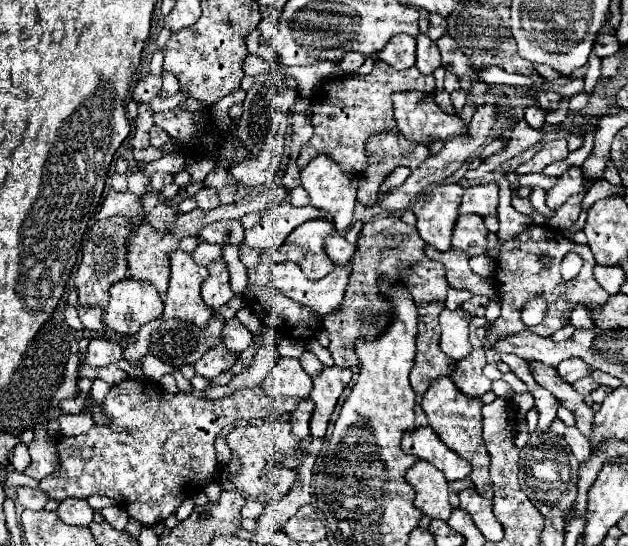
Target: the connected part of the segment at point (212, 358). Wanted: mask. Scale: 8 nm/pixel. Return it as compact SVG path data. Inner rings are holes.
M218 345L210 351L204 353L204 357L200 361L196 361L196 373L206 377L206 379L212 379L228 369L232 369L232 365L238 361L238 353L228 353L228 349L224 345Z

